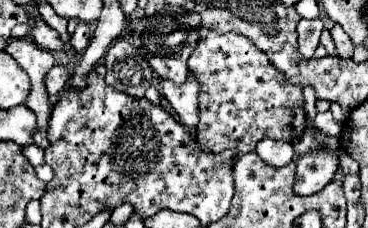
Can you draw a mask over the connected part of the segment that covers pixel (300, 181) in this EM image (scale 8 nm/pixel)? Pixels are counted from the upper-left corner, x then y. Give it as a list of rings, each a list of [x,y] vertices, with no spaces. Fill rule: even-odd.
[[[322,148],[316,152],[308,152],[296,160],[296,180],[292,184],[294,194],[312,196],[320,192],[338,170],[338,154],[336,148]]]

